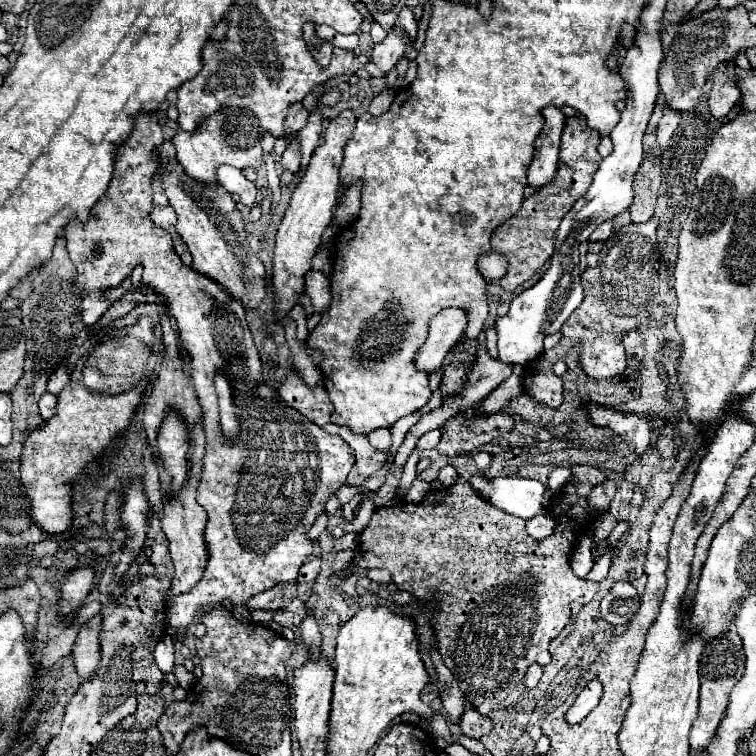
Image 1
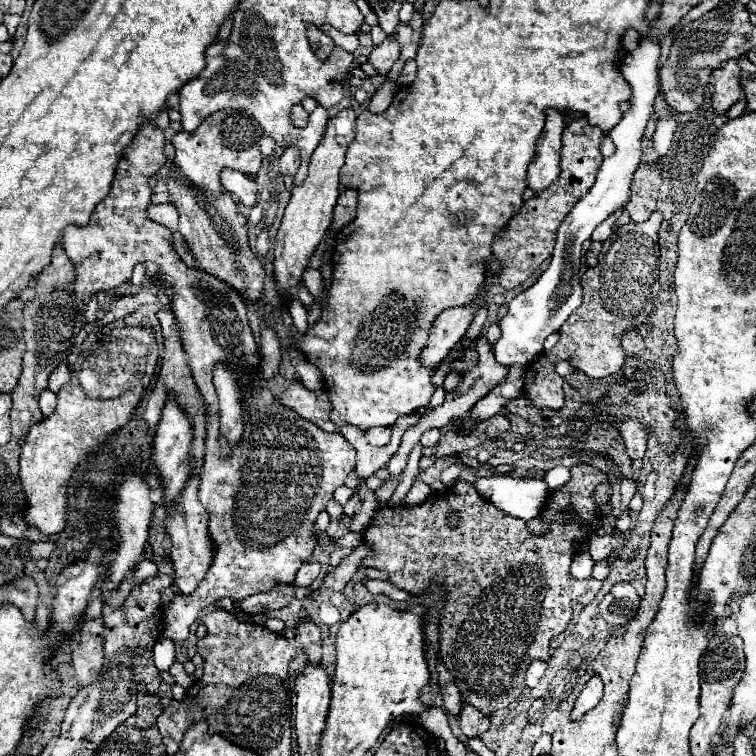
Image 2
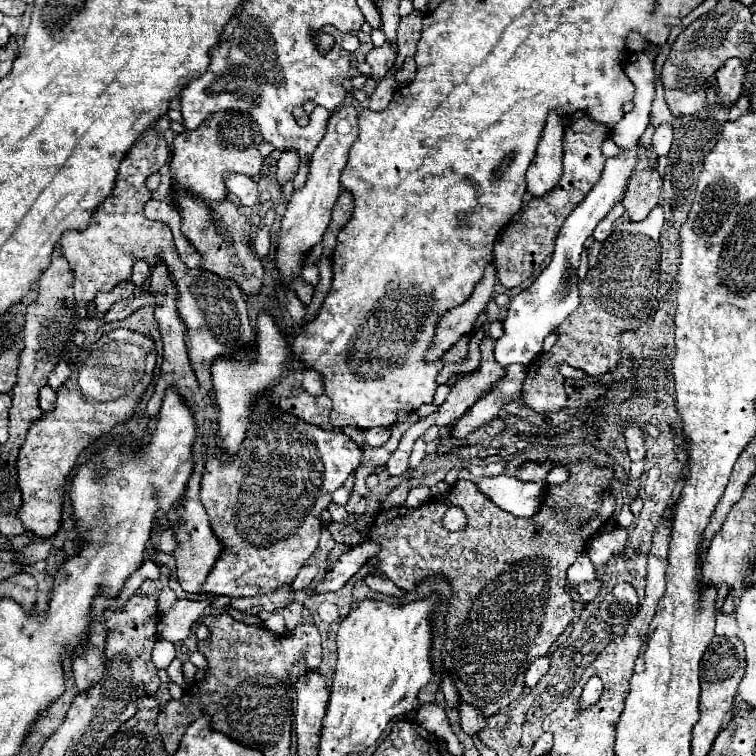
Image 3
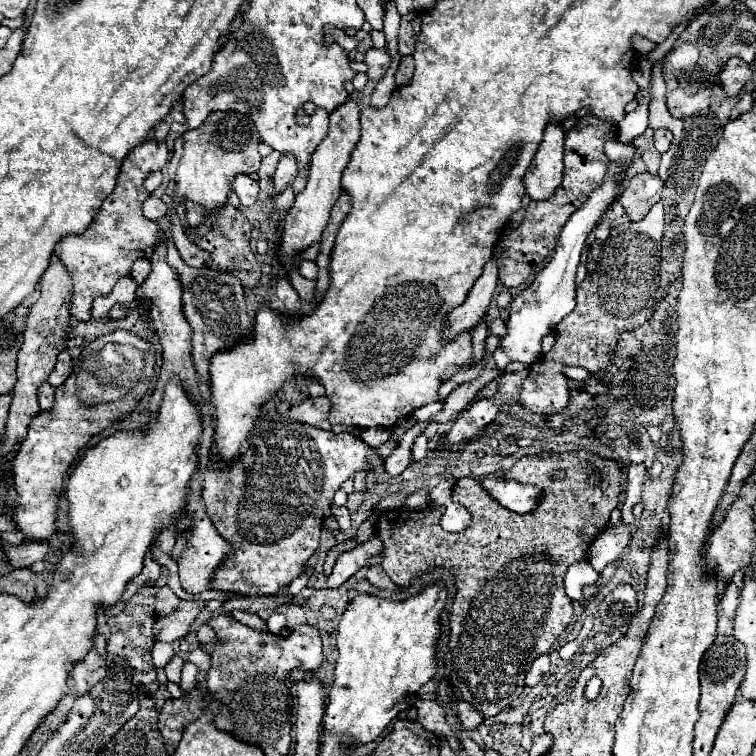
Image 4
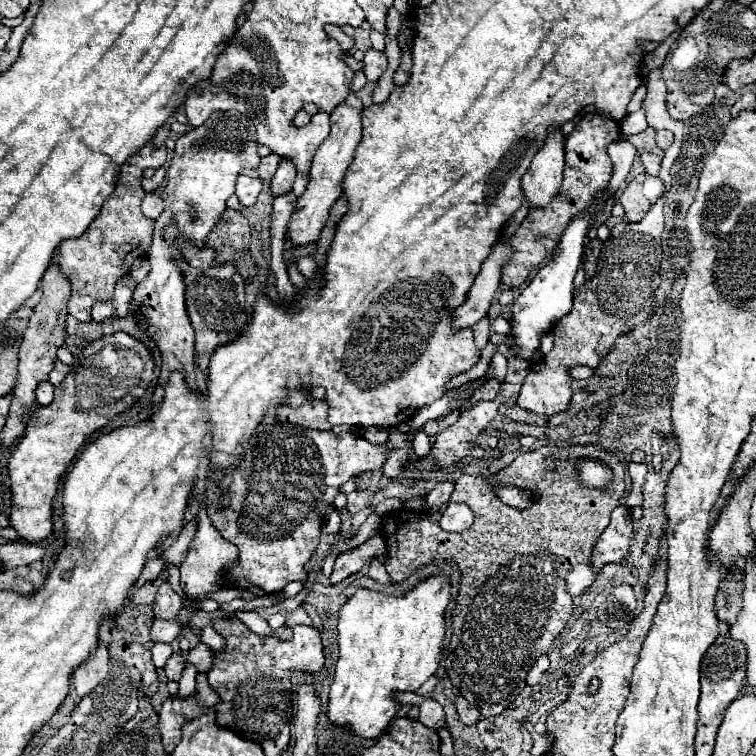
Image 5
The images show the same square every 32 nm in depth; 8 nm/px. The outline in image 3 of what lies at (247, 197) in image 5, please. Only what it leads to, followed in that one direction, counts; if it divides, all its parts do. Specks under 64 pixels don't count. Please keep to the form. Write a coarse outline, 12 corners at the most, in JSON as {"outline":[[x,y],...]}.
{"outline":[[226,174],[228,192],[244,206],[258,200],[258,184],[244,174]]}

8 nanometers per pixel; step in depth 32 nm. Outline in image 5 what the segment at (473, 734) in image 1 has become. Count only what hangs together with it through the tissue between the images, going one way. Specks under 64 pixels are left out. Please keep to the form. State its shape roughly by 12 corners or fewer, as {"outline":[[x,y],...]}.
{"outline":[[458,696],[454,704],[460,722],[474,726],[480,722],[478,712],[470,702]]}

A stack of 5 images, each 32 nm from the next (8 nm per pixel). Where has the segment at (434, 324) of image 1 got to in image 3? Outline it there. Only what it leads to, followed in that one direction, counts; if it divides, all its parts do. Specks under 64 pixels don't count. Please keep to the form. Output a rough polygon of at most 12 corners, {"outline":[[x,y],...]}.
{"outline":[[488,264],[470,300],[444,312],[436,324],[428,364],[460,336],[490,300],[496,268]]}

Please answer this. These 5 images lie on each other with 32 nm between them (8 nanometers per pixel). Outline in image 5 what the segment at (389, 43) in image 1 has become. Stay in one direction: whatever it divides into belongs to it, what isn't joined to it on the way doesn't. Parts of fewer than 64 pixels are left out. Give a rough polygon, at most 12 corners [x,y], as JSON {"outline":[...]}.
{"outline":[[372,50],[364,56],[364,74],[376,82],[388,66],[384,52]]}

